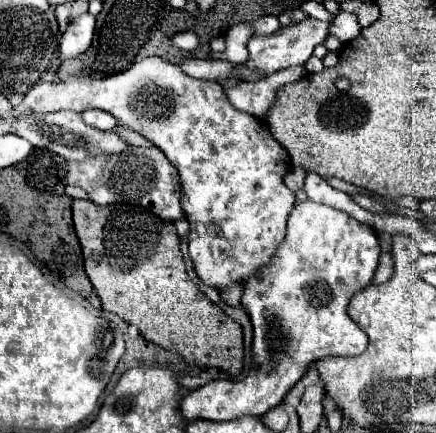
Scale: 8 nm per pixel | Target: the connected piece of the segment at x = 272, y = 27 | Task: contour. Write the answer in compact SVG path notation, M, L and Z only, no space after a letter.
M261 16L253 22L247 22L251 28L253 28L253 36L259 36L259 34L273 34L279 30L279 20L277 16Z

